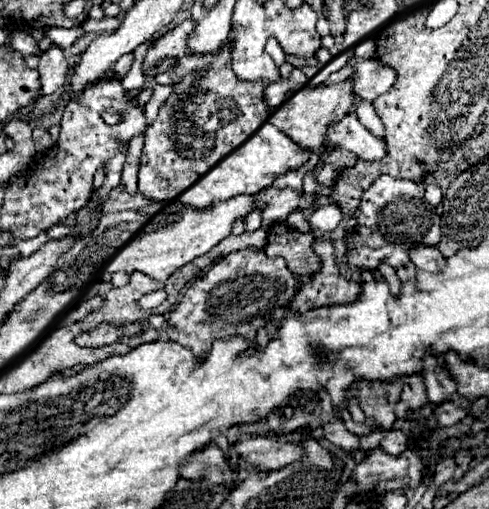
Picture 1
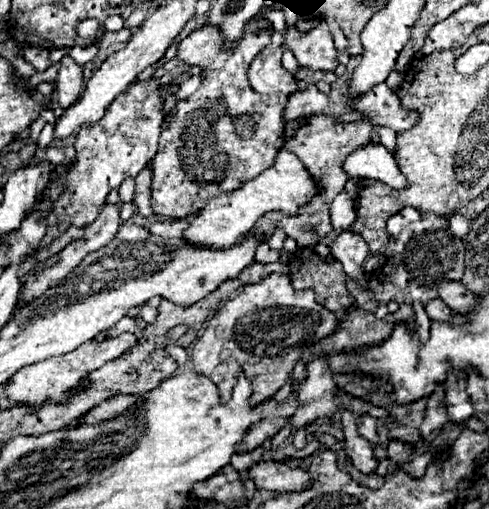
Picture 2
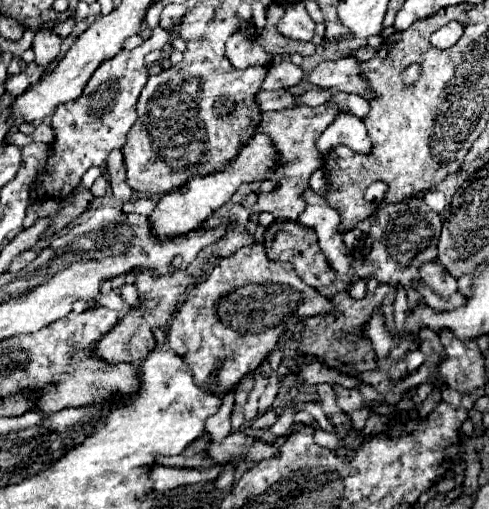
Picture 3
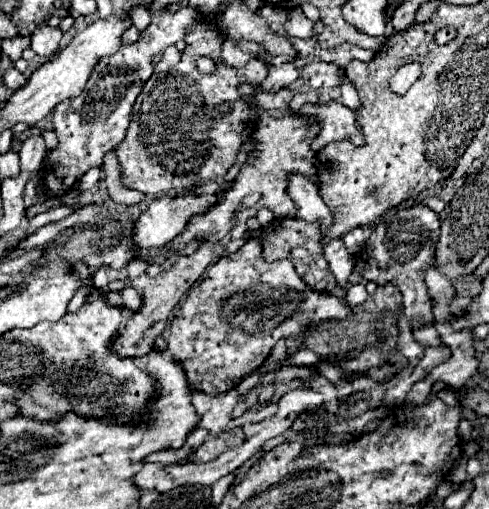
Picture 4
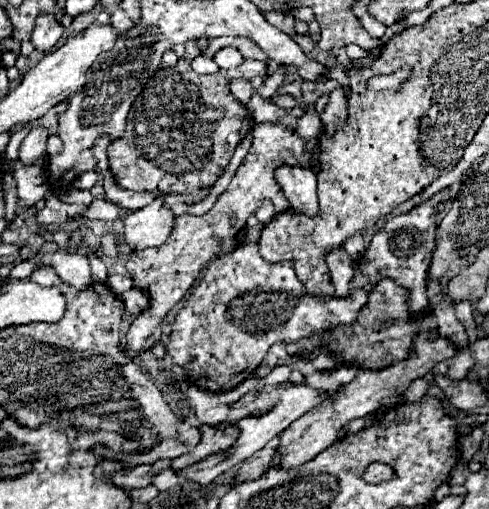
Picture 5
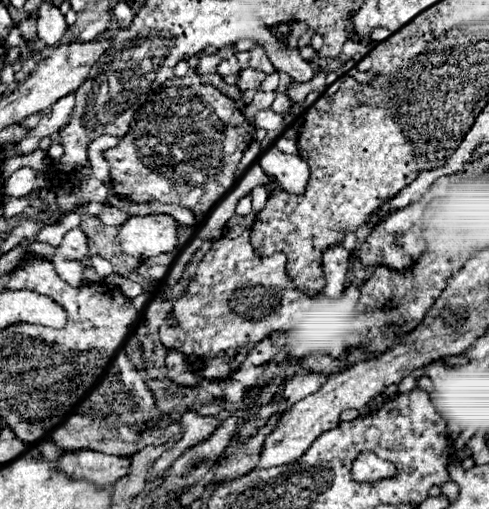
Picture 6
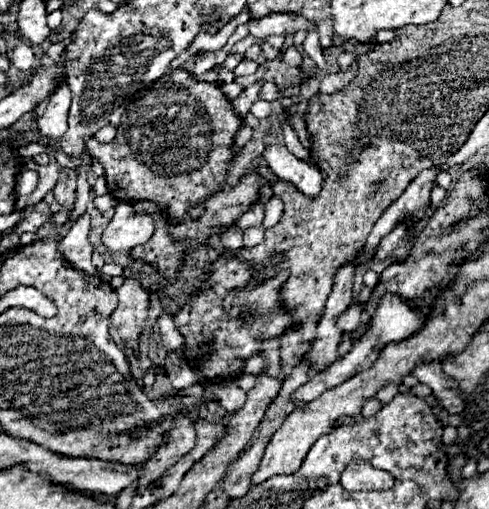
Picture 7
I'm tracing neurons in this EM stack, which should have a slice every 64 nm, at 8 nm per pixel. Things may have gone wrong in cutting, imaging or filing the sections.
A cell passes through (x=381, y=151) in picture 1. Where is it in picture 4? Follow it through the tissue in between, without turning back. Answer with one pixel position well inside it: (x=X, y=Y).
(x=337, y=122)

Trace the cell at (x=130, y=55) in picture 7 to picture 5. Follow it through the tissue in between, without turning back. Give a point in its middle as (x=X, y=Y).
(x=103, y=106)

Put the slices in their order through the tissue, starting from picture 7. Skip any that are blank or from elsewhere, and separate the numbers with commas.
7, 6, 5, 4, 3, 2, 1

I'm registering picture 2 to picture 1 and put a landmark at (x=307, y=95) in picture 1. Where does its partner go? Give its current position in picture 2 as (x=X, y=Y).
(x=334, y=127)

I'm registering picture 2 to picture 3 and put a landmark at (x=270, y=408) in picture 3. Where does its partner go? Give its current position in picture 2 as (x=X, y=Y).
(x=291, y=433)

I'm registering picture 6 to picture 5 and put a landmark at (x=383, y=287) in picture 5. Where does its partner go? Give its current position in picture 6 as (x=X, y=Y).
(x=379, y=281)

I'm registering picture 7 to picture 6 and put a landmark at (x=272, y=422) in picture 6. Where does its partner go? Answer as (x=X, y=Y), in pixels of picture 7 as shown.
(x=276, y=431)

